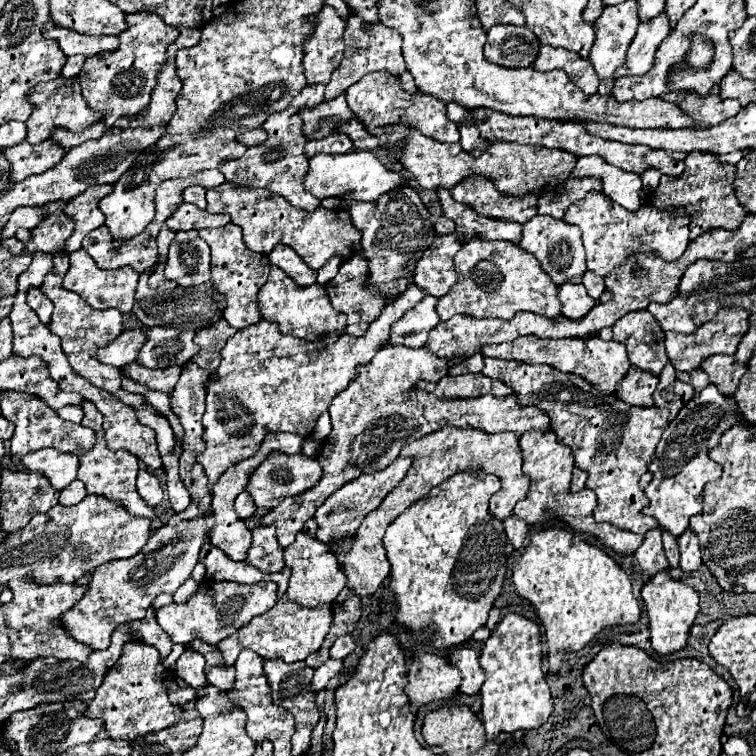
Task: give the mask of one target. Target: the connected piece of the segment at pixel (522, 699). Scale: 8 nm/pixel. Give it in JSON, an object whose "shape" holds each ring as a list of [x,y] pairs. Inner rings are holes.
{"shape":[[[507,614],[485,642],[479,662],[485,670],[485,684],[481,688],[481,720],[487,730],[487,740],[495,740],[501,732],[537,730],[553,712],[549,686],[541,670],[541,632],[539,626],[517,614]]]}

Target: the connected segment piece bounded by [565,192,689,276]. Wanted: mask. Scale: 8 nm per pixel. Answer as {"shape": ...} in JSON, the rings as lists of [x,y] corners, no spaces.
{"shape":[[[587,194],[583,200],[571,204],[565,216],[567,224],[575,224],[583,230],[583,244],[587,250],[587,268],[597,276],[607,276],[613,268],[621,268],[629,256],[653,252],[659,258],[673,262],[677,260],[689,244],[689,216],[679,210],[679,214],[669,214],[645,204],[637,212],[629,212],[615,204],[605,194]]]}

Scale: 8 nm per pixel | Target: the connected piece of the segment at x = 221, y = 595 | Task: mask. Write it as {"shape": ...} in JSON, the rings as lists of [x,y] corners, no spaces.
{"shape":[[[203,580],[185,604],[169,604],[157,610],[159,626],[171,636],[173,642],[187,644],[195,638],[205,640],[207,644],[219,644],[223,638],[235,634],[239,628],[247,626],[255,616],[271,610],[277,604],[277,584],[275,582],[257,582],[257,584],[239,584],[239,582],[217,582]]]}

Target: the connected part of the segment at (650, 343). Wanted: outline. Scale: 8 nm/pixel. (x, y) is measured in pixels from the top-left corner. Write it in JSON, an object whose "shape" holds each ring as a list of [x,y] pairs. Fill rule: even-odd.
{"shape":[[[649,312],[627,314],[613,326],[613,340],[619,340],[627,346],[631,364],[655,376],[659,376],[667,364],[663,336],[665,334],[659,328],[659,322],[655,322]]]}

